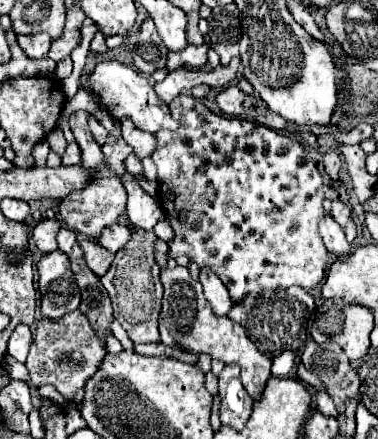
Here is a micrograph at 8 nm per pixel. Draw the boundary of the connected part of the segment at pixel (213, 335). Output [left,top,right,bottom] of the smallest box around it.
[159,266,271,400]

